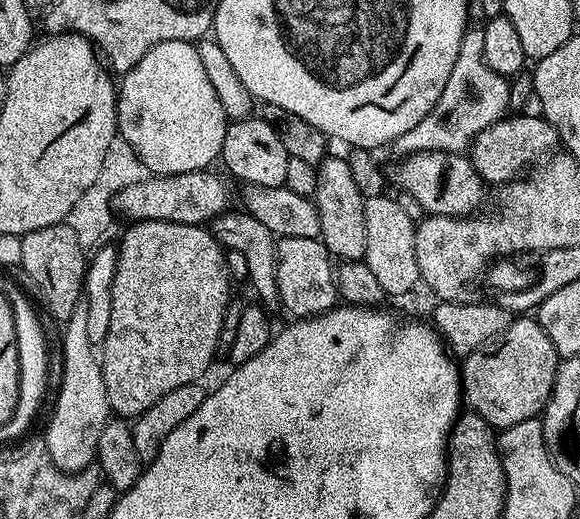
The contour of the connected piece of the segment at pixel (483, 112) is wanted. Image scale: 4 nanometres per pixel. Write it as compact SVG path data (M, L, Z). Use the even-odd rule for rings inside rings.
M481 28L466 31L454 69L451 70L439 102L414 129L407 130L407 133L393 140L391 148L399 154L398 157L404 158L411 153L421 152L462 153L487 126L504 119L511 100L510 81L487 66L483 54L484 34L485 31Z

